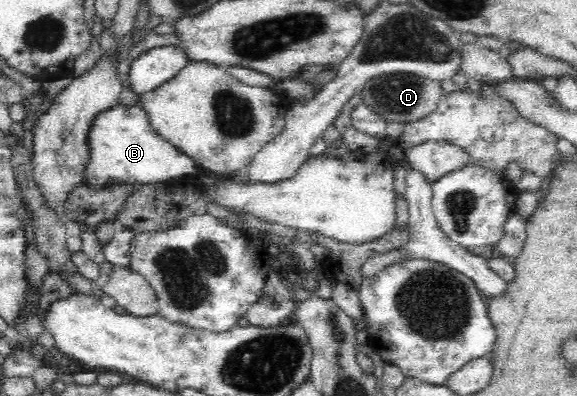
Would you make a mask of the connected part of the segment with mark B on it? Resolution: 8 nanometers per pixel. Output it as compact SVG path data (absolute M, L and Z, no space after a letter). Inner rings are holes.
M119 104L108 112L98 114L88 133L88 146L90 163L83 181L90 186L105 186L110 182L156 184L181 178L182 175L196 176L201 171L194 158L187 156L152 129L140 105L125 107Z

